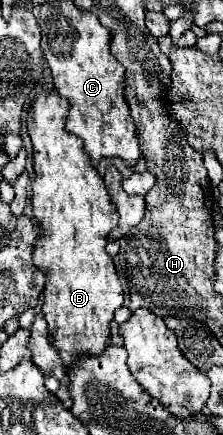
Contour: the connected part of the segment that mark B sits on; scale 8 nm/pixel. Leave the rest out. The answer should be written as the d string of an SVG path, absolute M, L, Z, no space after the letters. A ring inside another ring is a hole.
M40 93L30 111L28 111L28 133L34 145L34 181L32 181L32 207L38 221L40 235L34 245L34 265L46 275L44 285L44 319L54 335L54 343L60 349L62 361L68 367L76 357L90 353L98 355L110 343L110 323L114 311L122 305L122 285L112 263L112 257L106 253L106 243L110 231L118 225L116 205L104 189L104 179L92 167L90 157L84 151L80 137L64 129L68 115L68 101L54 93Z

